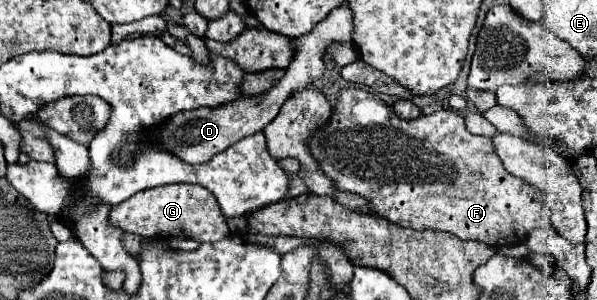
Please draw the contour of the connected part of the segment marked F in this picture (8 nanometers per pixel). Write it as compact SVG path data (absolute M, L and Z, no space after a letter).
M348 88L338 94L338 104L332 112L330 124L318 130L308 144L322 170L340 190L364 196L380 216L386 216L402 228L450 232L462 240L478 240L488 246L510 246L514 242L524 242L530 230L548 226L550 222L548 210L542 202L542 192L506 172L494 152L492 140L470 134L464 118L454 110L438 110L404 122L396 116L394 108L384 104L378 96Z

